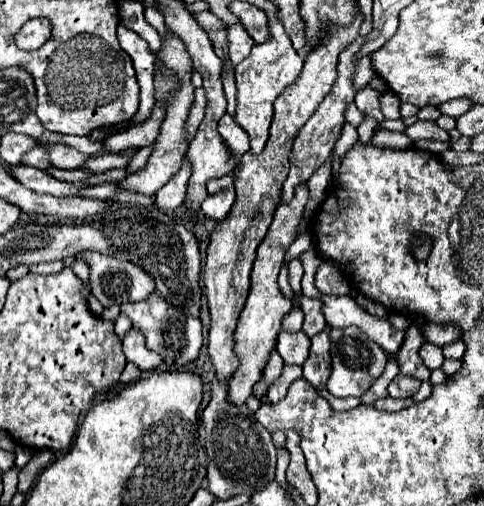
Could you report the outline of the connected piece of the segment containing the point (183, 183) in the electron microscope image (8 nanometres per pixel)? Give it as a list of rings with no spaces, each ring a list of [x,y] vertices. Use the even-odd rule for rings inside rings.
[[[187,154],[183,156],[183,162],[181,162],[181,168],[179,172],[155,194],[157,196],[157,202],[155,206],[161,208],[161,210],[167,210],[167,208],[177,208],[183,204],[185,200],[185,192],[187,192],[187,180],[191,176],[191,164],[187,160]]]

